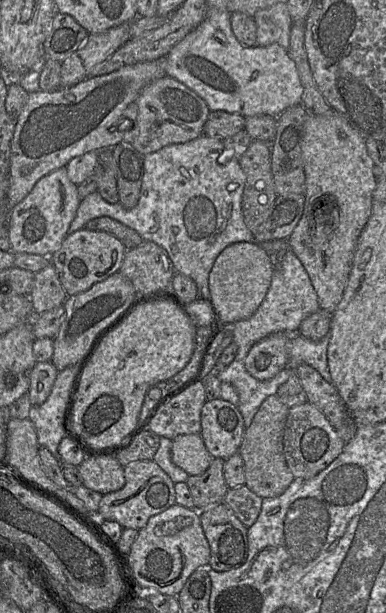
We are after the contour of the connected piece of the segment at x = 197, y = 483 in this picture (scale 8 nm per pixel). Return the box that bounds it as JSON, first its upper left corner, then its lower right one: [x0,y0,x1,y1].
[186,458,229,510]

